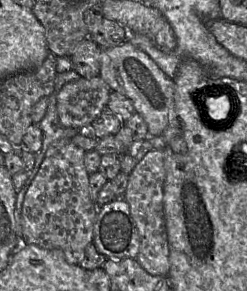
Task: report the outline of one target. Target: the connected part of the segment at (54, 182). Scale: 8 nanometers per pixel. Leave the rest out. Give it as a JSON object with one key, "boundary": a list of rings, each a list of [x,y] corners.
{"boundary":[[[70,139],[53,142],[46,151],[41,166],[31,182],[22,205],[22,244],[37,245],[45,249],[61,249],[69,264],[79,265],[86,247],[93,243],[94,224],[98,207],[89,195],[89,174],[84,165],[86,151]]]}

